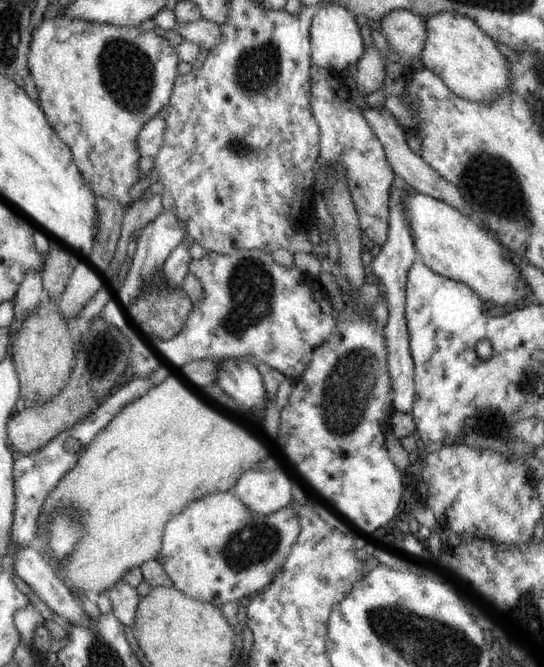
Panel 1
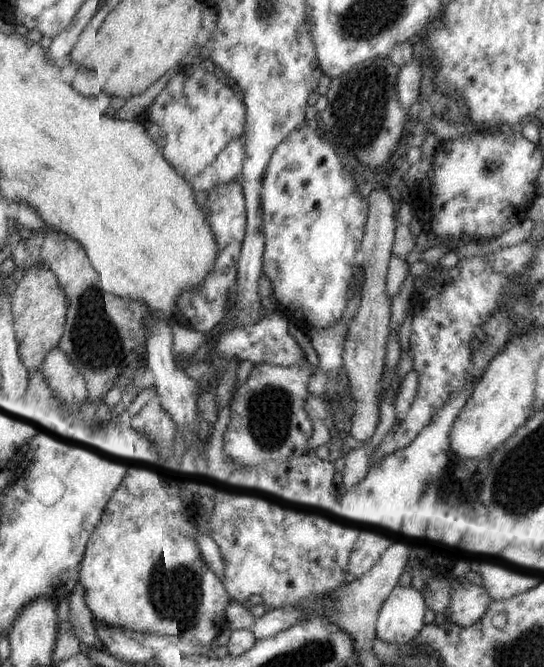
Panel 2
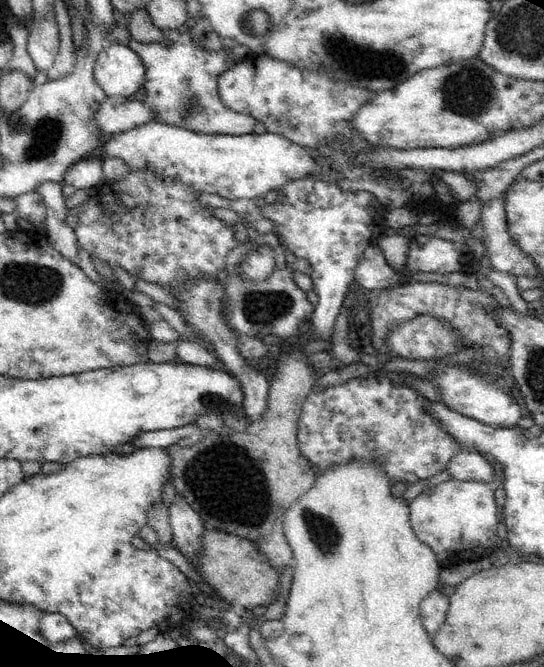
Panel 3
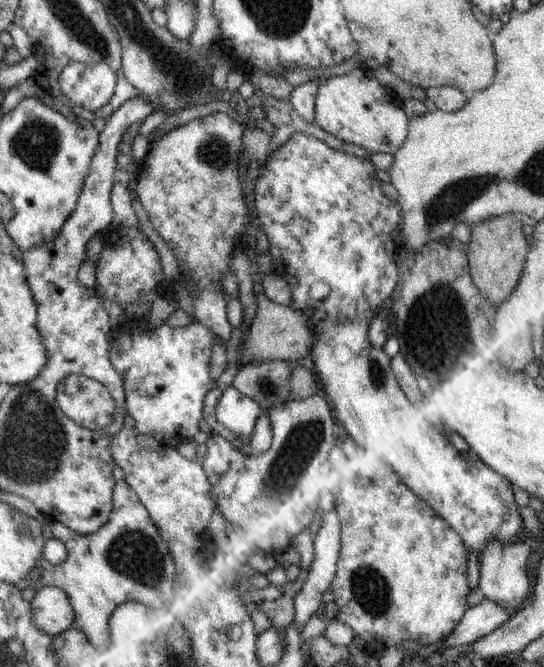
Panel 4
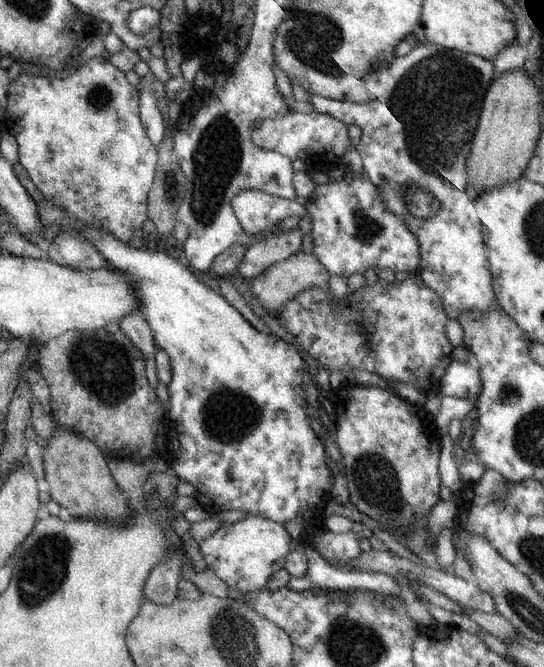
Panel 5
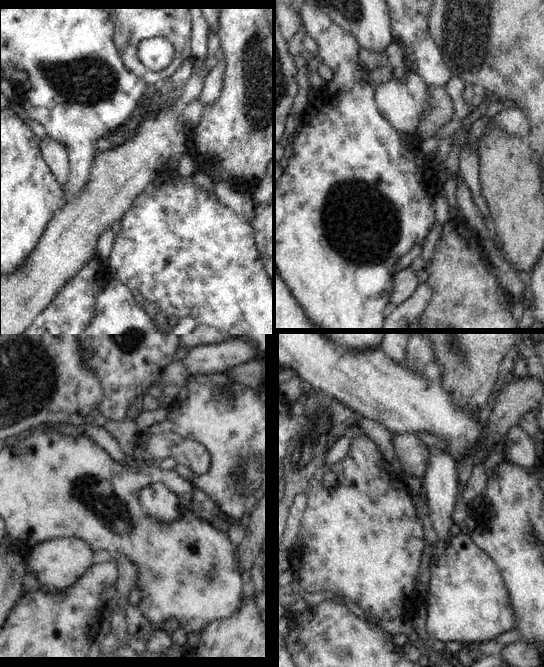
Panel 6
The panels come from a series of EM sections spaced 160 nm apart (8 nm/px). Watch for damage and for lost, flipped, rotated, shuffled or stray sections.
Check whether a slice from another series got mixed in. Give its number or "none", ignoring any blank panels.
none

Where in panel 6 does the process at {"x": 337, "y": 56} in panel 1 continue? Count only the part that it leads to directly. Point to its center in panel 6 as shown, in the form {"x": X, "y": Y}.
{"x": 58, "y": 564}

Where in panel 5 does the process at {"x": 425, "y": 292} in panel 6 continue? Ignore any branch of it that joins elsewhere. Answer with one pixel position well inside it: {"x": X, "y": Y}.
{"x": 135, "y": 326}

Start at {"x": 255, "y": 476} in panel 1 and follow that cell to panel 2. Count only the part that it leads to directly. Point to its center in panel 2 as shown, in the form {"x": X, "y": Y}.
{"x": 227, "y": 167}

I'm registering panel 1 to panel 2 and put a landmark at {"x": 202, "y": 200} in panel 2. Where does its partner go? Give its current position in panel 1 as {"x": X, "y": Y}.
{"x": 241, "y": 476}

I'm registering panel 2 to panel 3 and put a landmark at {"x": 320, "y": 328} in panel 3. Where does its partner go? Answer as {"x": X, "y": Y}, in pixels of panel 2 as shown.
{"x": 275, "y": 356}

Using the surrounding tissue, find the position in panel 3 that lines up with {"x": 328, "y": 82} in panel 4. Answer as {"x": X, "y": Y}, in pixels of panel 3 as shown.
{"x": 493, "y": 509}

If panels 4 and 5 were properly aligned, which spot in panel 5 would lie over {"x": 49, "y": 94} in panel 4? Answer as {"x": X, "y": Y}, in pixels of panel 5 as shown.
{"x": 540, "y": 483}

